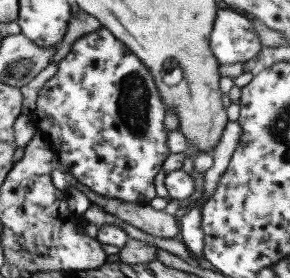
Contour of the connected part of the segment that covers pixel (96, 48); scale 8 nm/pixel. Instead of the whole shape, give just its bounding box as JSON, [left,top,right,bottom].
[30,26,170,202]

